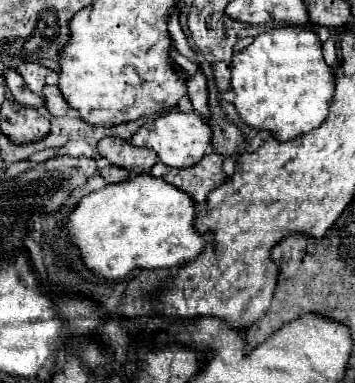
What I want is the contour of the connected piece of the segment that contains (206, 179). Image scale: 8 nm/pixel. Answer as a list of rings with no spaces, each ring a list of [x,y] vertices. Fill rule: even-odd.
[[[212,152],[208,156],[204,156],[196,166],[190,168],[182,168],[182,170],[168,170],[168,174],[164,176],[164,180],[172,186],[176,186],[178,190],[184,190],[196,206],[206,202],[206,196],[210,190],[218,188],[226,176],[222,172],[222,156]]]

